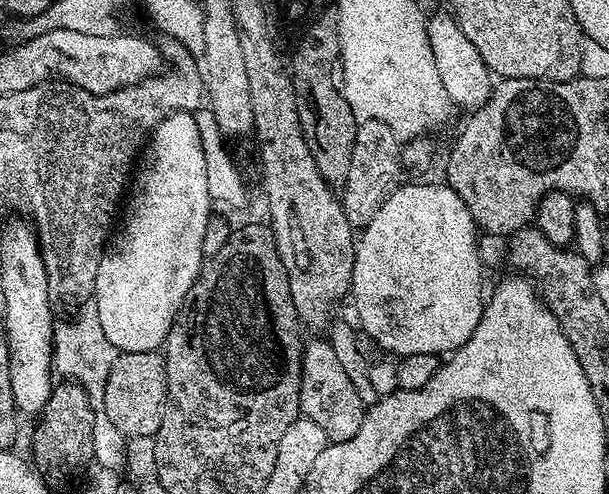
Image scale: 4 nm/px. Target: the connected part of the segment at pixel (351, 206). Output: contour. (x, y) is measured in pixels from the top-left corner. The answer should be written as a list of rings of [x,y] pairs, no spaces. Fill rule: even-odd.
[[[363,120],[357,129],[348,177],[340,193],[343,213],[353,227],[363,227],[374,217],[400,184],[401,142],[384,121]],[[400,177],[400,178],[399,178]]]

